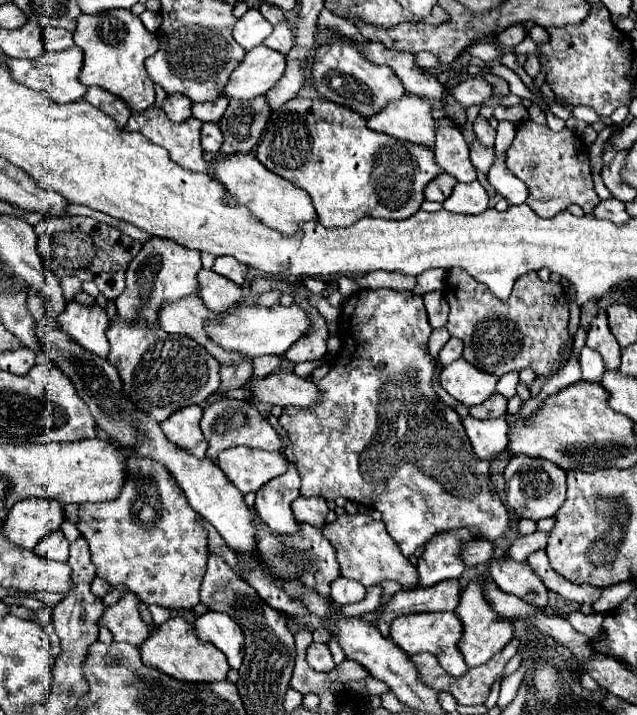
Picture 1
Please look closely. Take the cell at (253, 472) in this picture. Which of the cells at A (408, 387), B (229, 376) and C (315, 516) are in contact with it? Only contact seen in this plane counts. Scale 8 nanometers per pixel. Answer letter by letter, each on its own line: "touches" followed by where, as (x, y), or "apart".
A: touches (286, 456)
B: apart
C: apart

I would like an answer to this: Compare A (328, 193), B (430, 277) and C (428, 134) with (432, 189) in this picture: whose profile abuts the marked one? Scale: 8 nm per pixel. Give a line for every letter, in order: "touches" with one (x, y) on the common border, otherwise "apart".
A: touches (428, 183)
B: apart
C: apart

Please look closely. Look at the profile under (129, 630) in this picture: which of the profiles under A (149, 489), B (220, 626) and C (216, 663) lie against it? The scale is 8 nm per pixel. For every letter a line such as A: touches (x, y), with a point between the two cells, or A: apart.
A: touches (135, 595)
B: apart
C: touches (146, 639)

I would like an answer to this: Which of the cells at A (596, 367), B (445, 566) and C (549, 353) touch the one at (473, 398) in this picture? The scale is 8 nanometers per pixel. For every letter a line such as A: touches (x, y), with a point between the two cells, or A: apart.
A: apart
B: apart
C: touches (478, 368)

